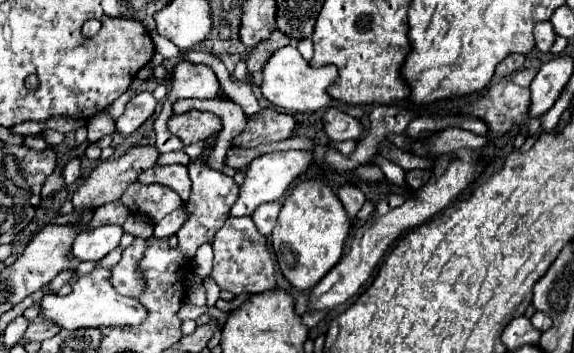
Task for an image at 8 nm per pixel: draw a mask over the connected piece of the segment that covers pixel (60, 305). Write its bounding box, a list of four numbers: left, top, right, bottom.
[40,268,148,330]

